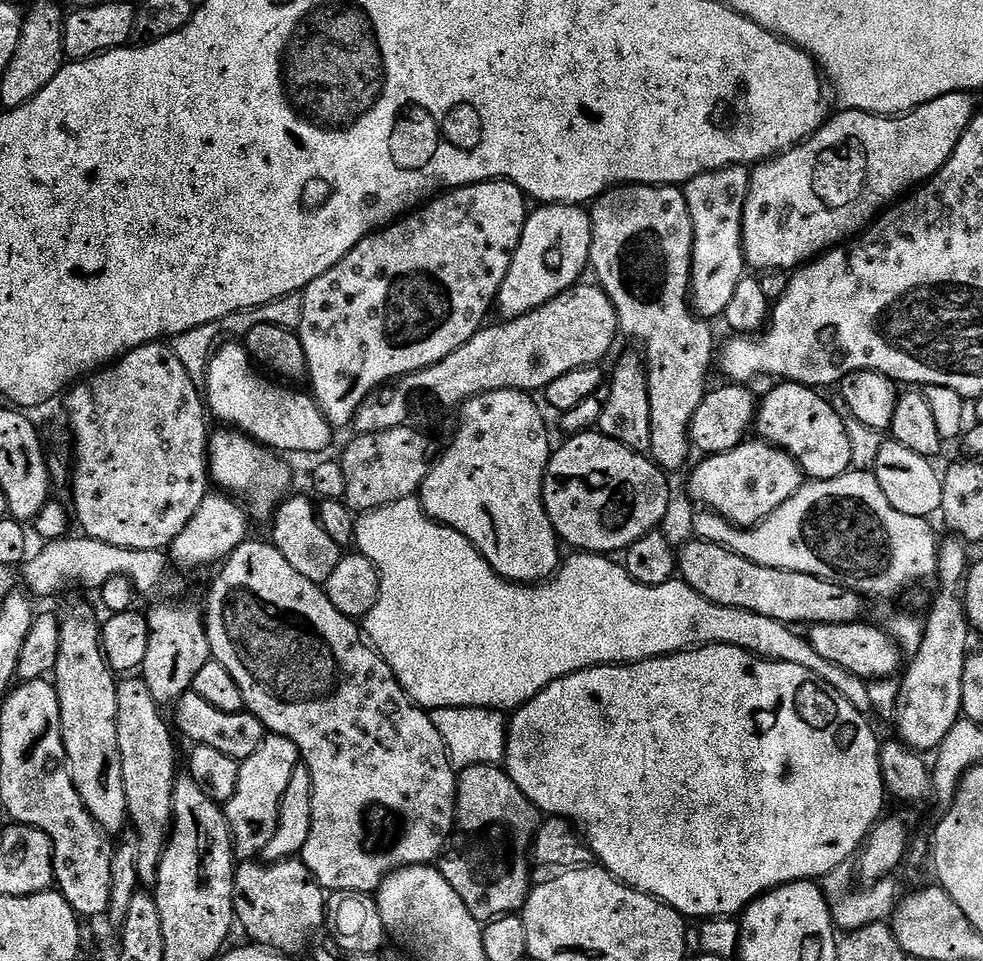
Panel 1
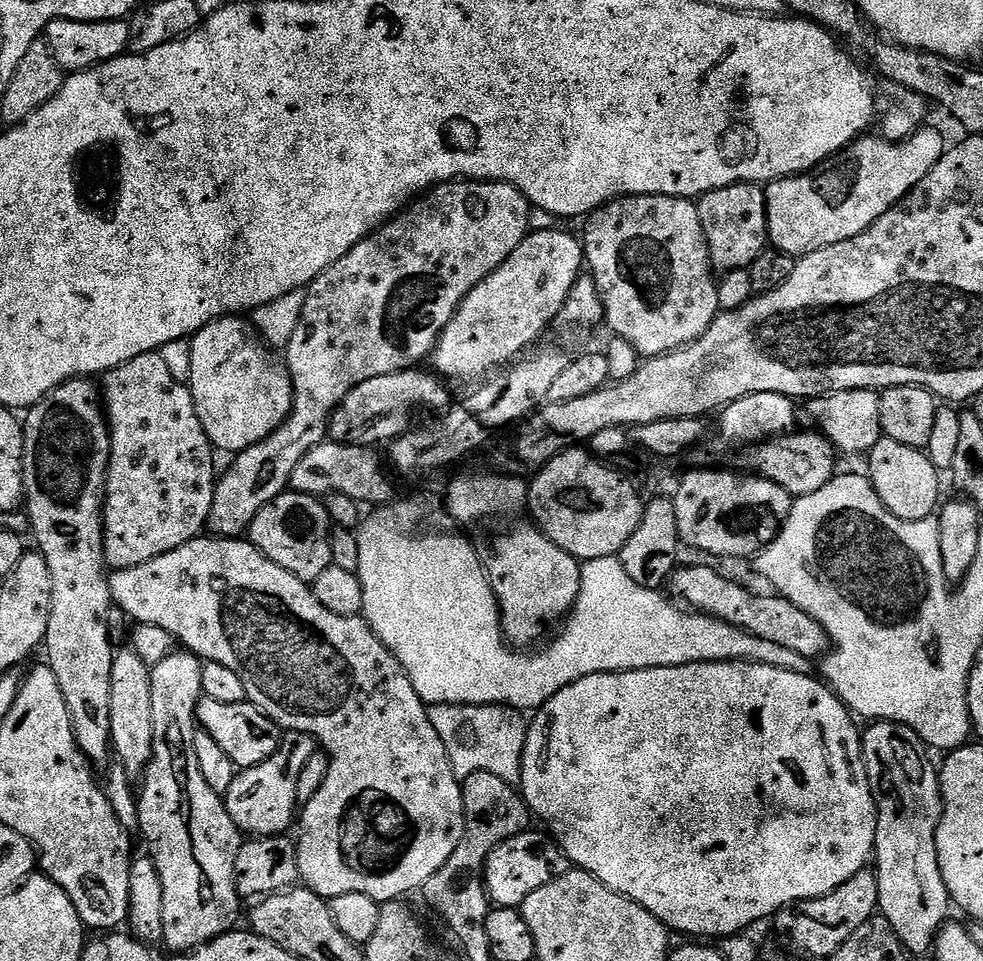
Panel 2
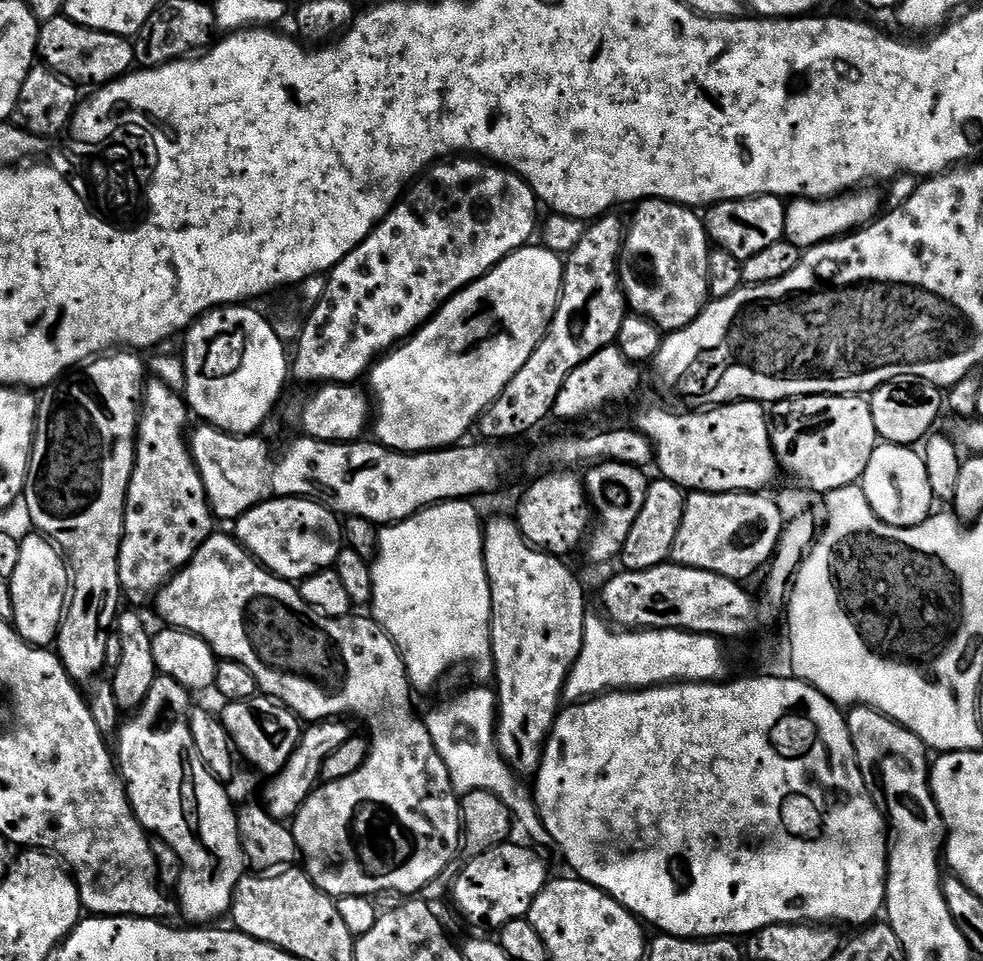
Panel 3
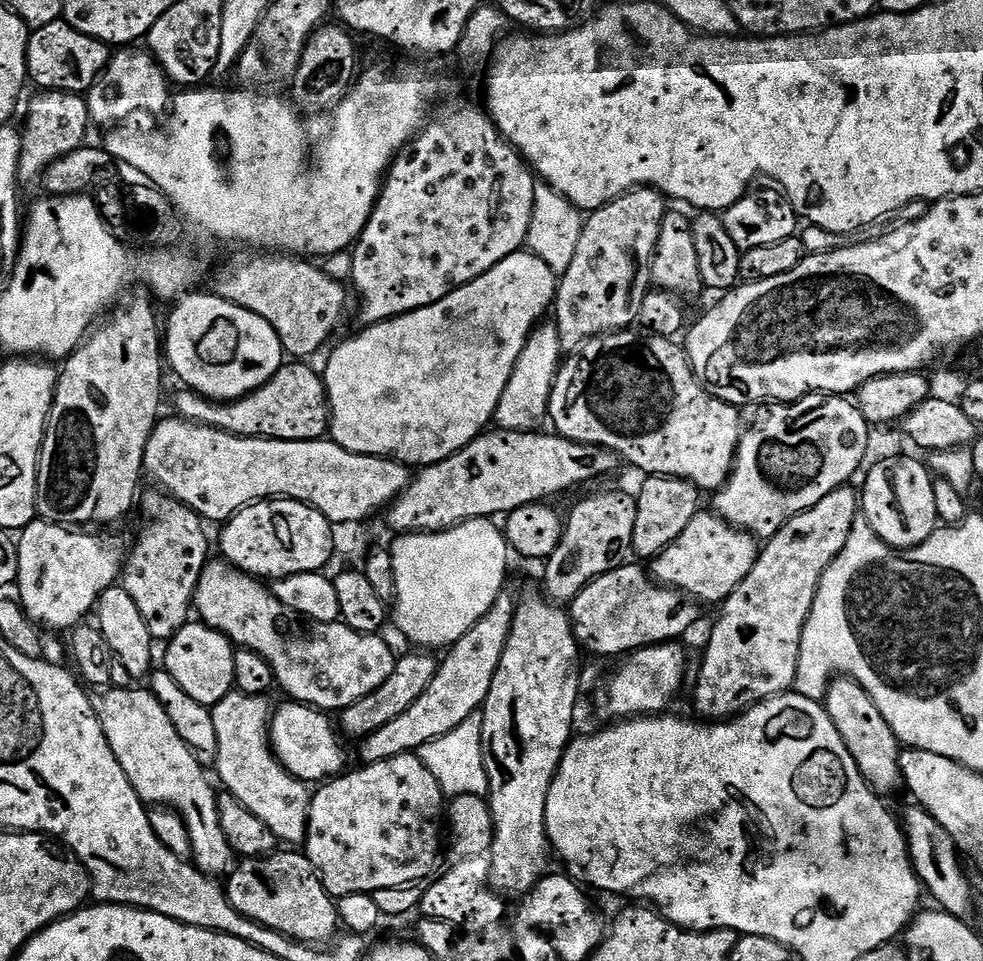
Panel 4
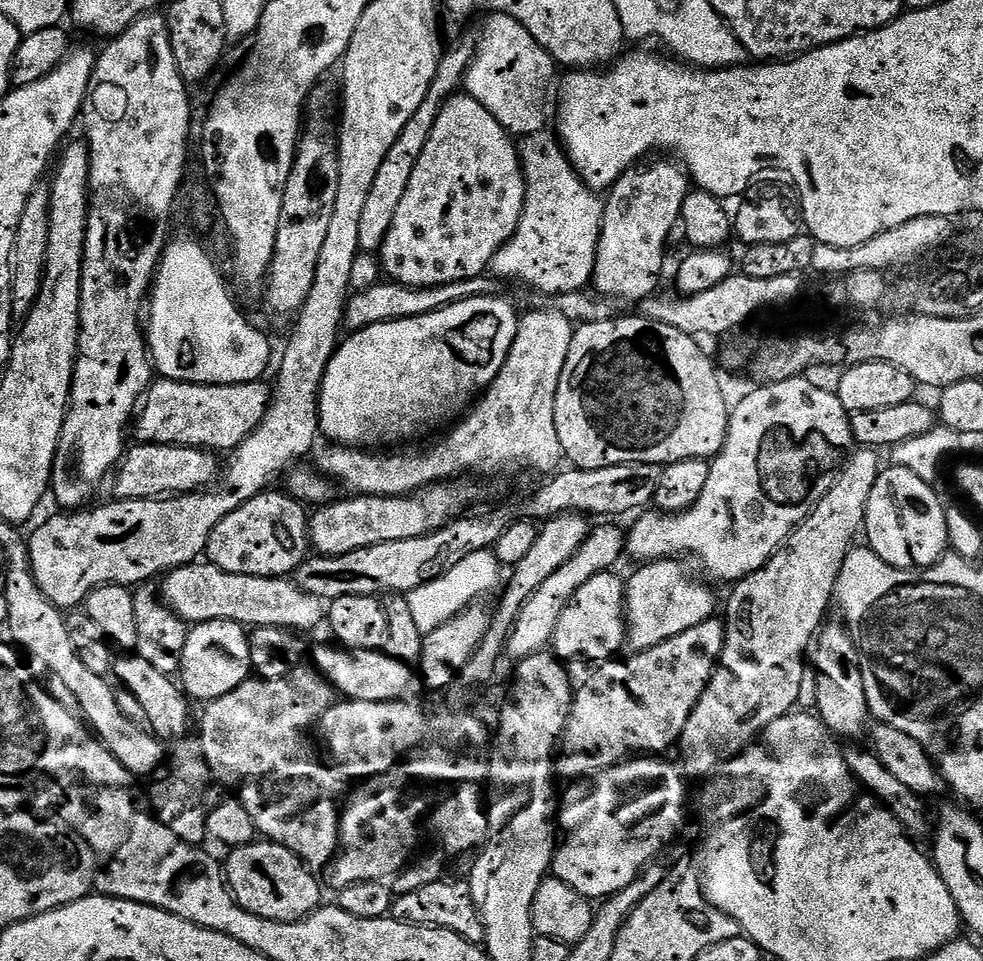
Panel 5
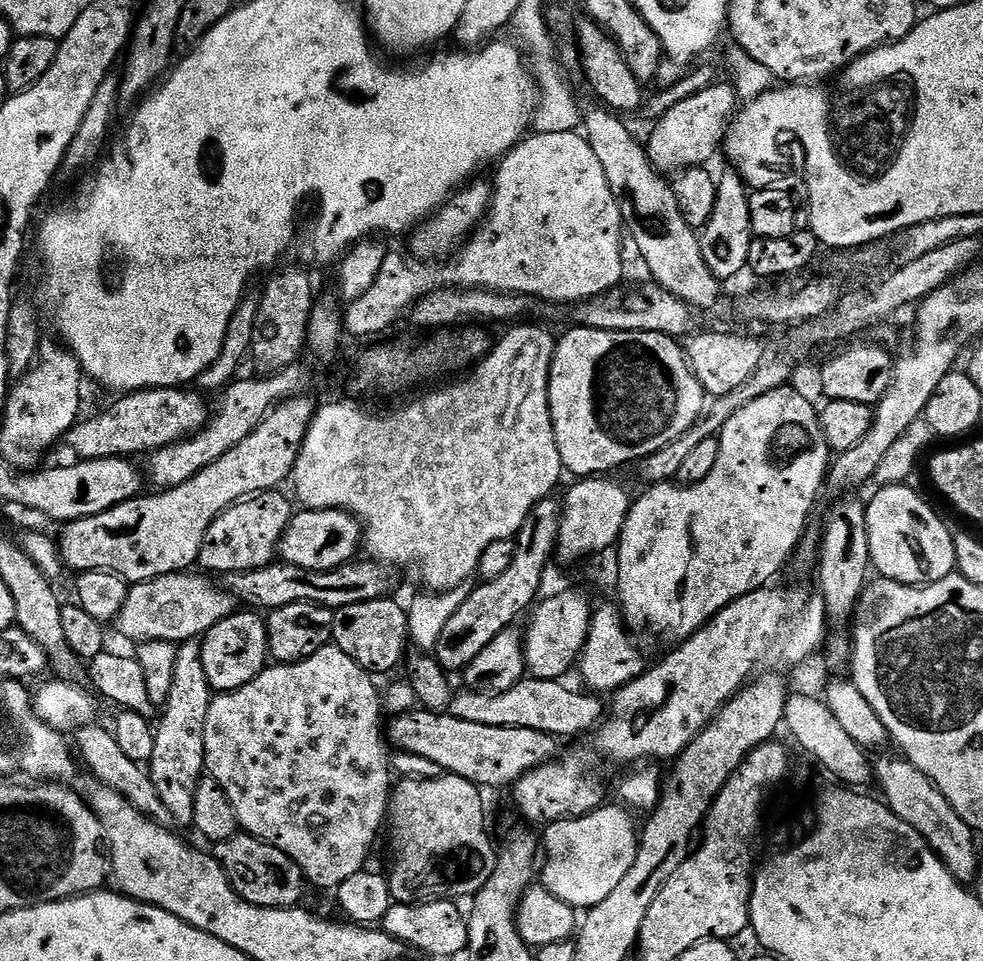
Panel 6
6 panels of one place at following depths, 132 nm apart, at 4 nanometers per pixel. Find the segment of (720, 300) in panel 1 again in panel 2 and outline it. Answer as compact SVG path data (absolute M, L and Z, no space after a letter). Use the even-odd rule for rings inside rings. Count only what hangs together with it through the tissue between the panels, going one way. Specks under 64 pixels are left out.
M735 184L722 186L722 190L710 190L710 194L695 201L698 218L702 222L704 237L708 243L708 257L717 273L733 272L739 268L749 268L769 247L768 215L766 214L765 189L759 184Z

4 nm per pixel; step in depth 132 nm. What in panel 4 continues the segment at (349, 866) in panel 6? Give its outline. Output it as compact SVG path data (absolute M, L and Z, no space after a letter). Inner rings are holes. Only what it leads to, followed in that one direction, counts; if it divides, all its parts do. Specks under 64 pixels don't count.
M233 690L228 693L226 698L222 698L222 702L211 705L214 730L218 733L218 750L214 767L216 767L217 774L220 775L221 782L228 787L227 795L231 799L239 802L246 810L250 810L250 814L262 818L262 822L266 822L266 826L270 826L277 841L284 843L285 840L288 843L285 845L300 846L308 838L308 812L312 809L313 793L303 780L297 776L291 776L280 764L279 757L272 752L270 729L274 704L271 704L270 701L268 696L251 696Z

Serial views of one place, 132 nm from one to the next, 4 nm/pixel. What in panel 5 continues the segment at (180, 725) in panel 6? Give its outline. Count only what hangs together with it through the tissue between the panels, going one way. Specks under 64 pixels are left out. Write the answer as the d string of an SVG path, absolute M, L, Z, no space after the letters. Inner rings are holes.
M185 738L175 741L171 745L170 755L167 757L163 772L164 777L161 780L151 781L152 789L149 790L148 796L146 795L152 815L158 822L162 822L162 826L166 826L166 830L176 834L182 842L193 846L203 845L205 843L203 840L209 839L206 830L210 795L208 787L213 787L214 777L210 766L204 760L204 751L199 739Z

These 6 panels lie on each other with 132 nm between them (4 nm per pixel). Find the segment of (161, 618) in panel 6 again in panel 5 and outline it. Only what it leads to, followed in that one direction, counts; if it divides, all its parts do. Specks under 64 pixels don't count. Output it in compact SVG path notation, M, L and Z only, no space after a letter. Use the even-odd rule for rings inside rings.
M193 562L172 569L163 577L162 599L189 625L233 620L249 629L262 626L287 628L305 634L326 620L326 602L306 594L295 582L279 576L230 574L207 562Z

